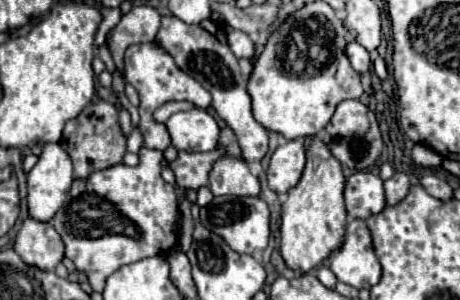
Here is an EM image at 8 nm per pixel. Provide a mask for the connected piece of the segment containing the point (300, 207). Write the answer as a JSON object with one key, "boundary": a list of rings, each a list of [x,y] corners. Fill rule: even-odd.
{"boundary":[[[317,135],[305,139],[305,151],[305,171],[299,183],[289,189],[281,211],[281,257],[285,259],[287,267],[297,273],[317,269],[333,251],[343,247],[347,235],[347,209],[343,201],[345,175],[341,171],[341,163],[329,153],[327,145]]]}

